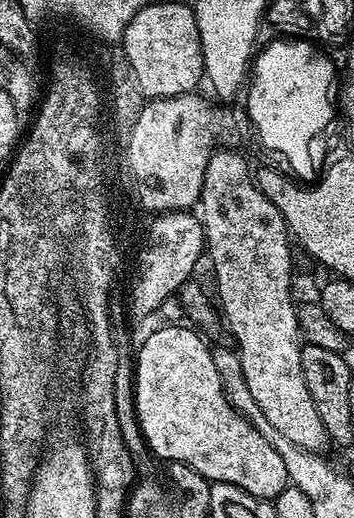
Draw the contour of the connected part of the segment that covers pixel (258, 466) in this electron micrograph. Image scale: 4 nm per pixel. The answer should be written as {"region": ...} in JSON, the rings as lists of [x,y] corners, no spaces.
{"region":[[[181,323],[159,327],[139,346],[138,352],[136,348],[134,366],[134,409],[138,411],[138,421],[151,453],[165,462],[186,464],[205,480],[240,486],[240,490],[256,498],[273,502],[288,486],[284,458],[280,458],[268,438],[264,438],[264,434],[260,434],[260,430],[256,430],[249,419],[228,402],[211,345],[206,345],[194,333],[197,331],[193,327]]]}

